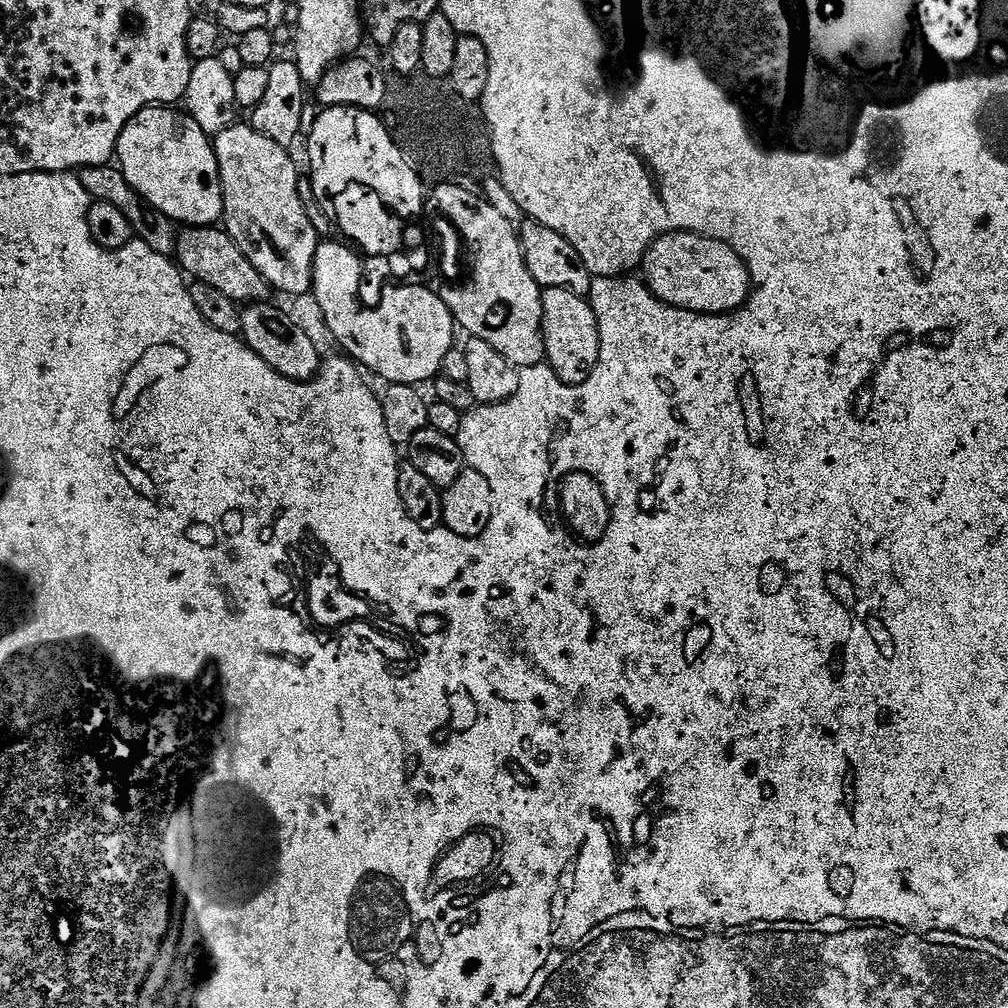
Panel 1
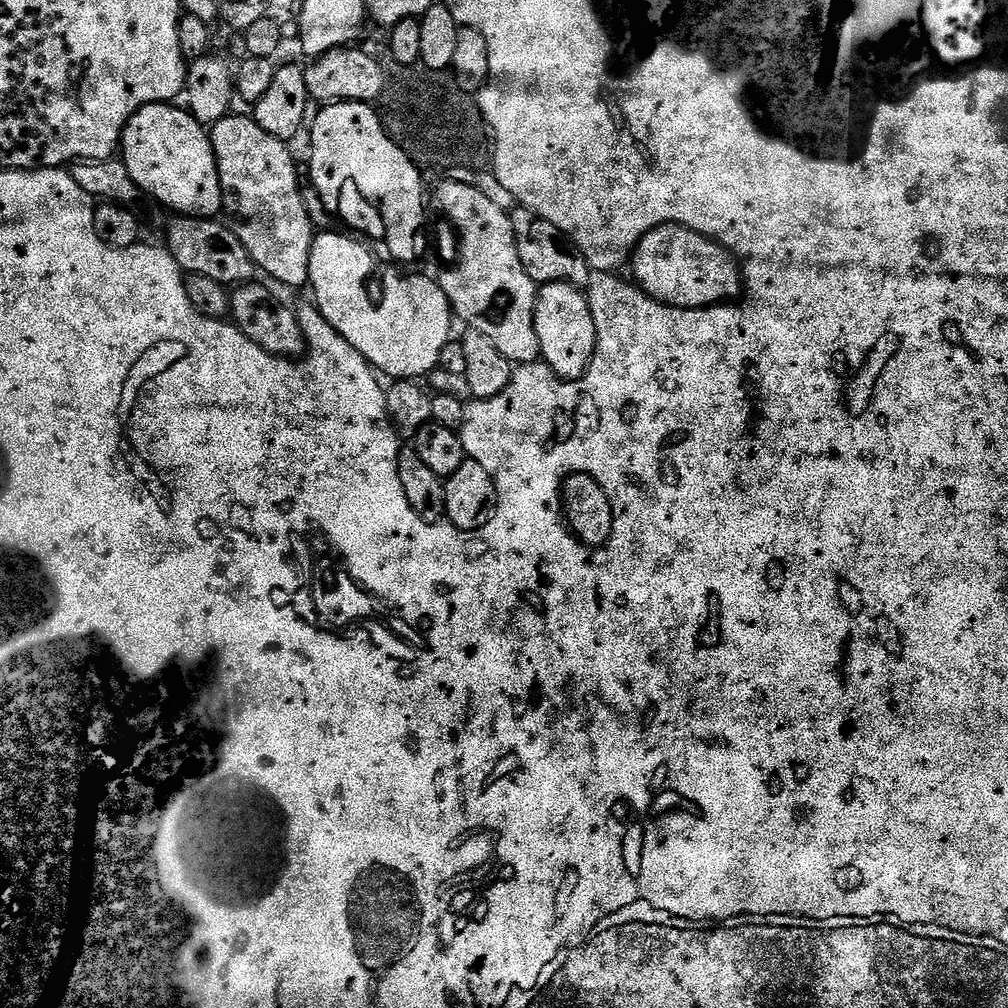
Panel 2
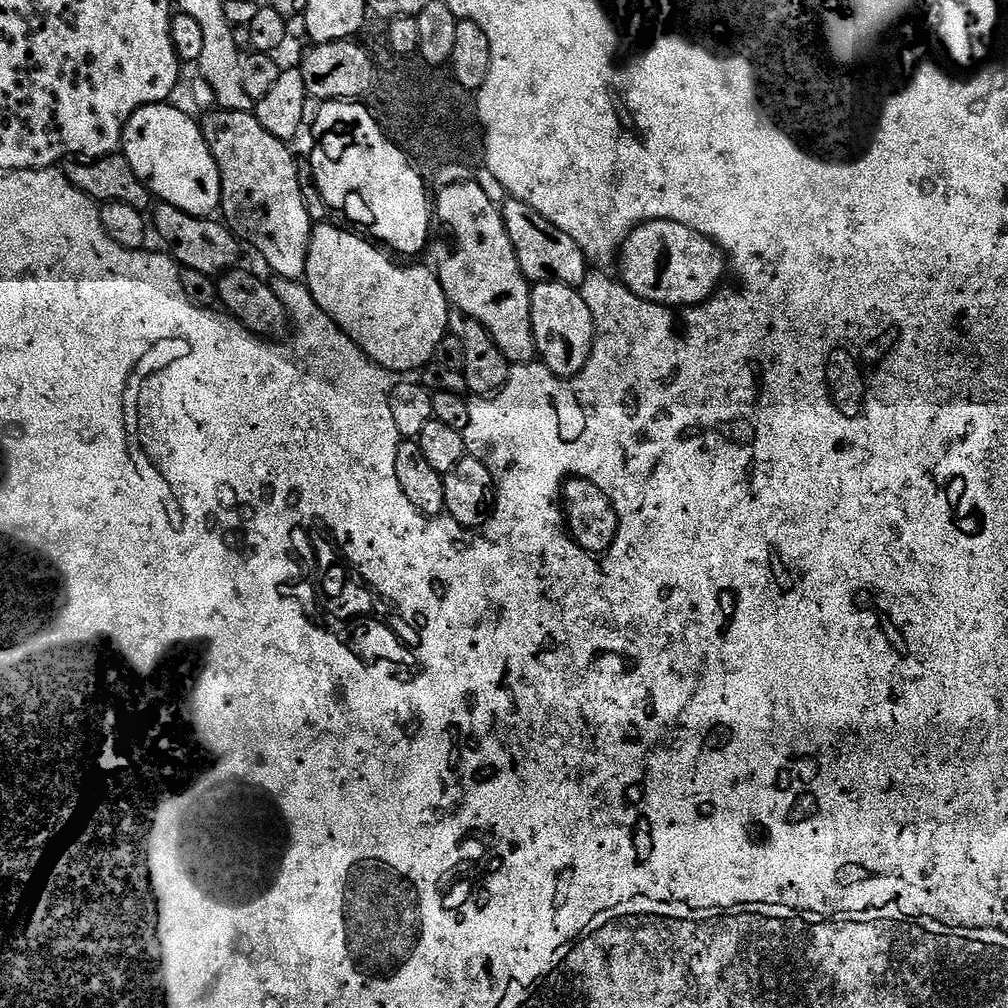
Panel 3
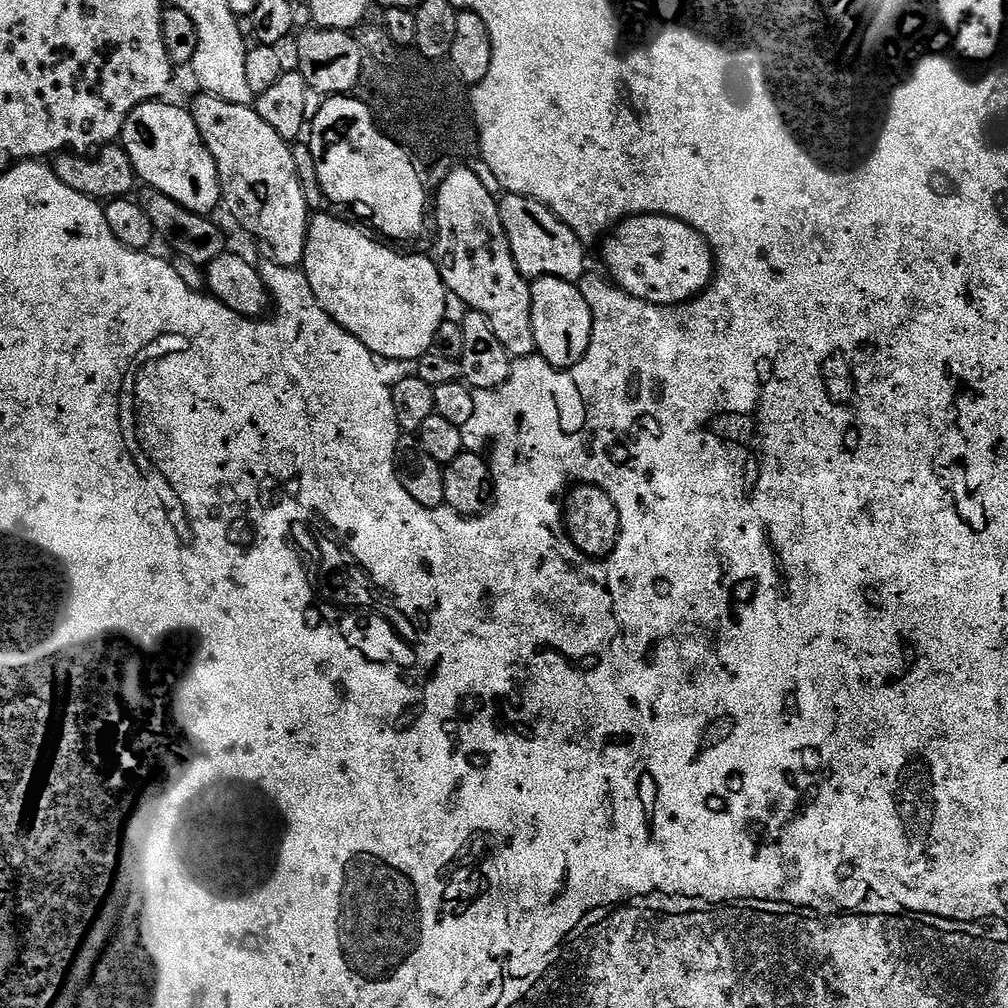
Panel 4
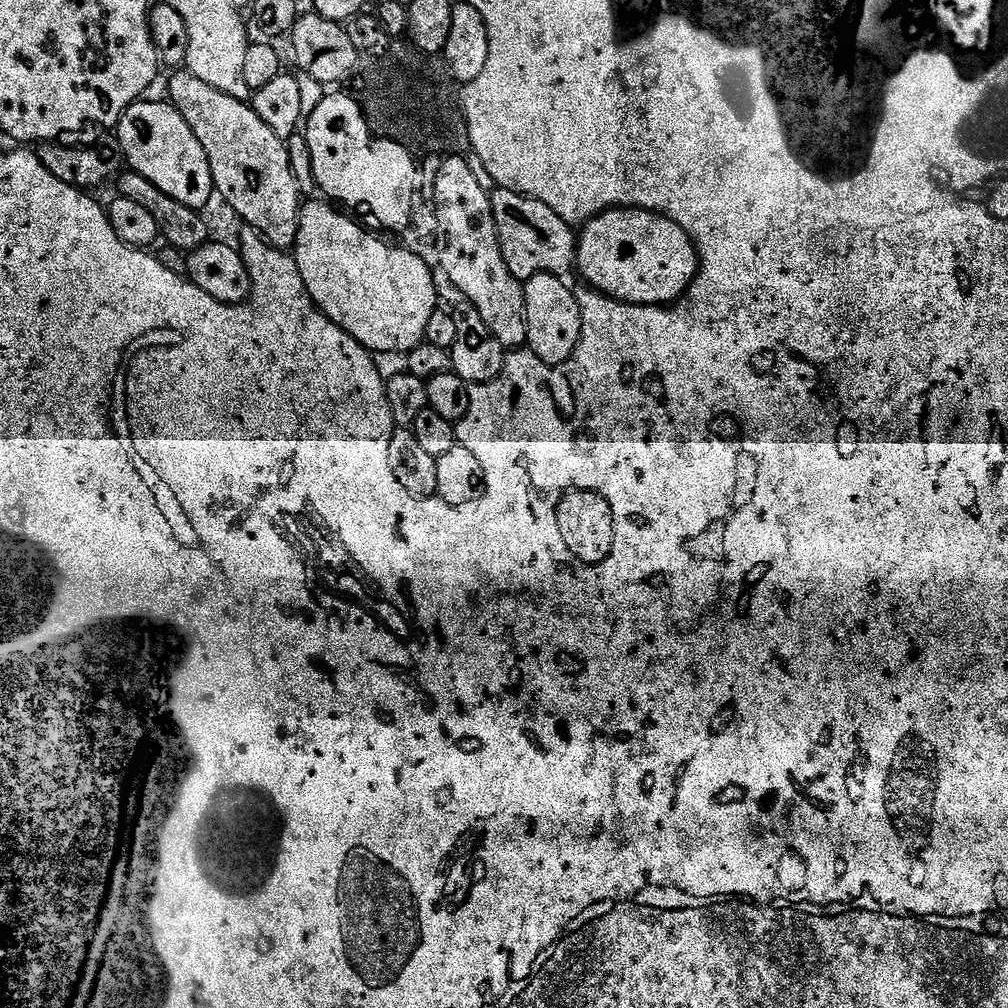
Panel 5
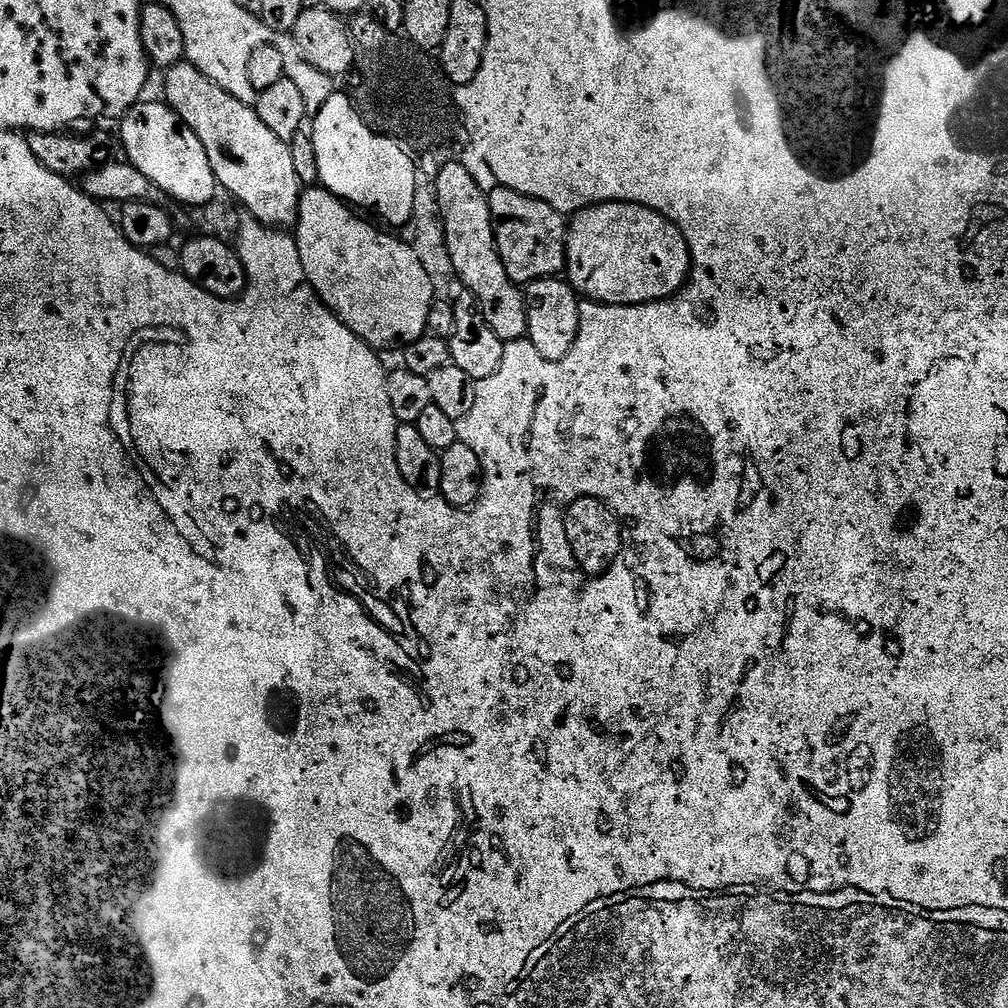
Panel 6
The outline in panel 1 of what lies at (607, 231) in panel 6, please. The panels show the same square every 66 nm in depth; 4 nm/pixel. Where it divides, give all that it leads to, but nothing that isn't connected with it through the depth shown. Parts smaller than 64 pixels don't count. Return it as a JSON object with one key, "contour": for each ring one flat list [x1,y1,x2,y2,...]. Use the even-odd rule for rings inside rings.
{"contour":[[668,232,658,237,648,247,648,253,643,258,642,276,650,291,662,302,682,310,703,312,705,316,722,316,725,312,743,308,754,287,744,259,733,248,712,236,699,236,697,232]]}

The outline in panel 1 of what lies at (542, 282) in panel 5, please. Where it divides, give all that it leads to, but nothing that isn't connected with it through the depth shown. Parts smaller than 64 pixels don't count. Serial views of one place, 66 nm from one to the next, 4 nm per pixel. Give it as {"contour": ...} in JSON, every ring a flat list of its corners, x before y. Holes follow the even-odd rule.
{"contour":[[545,288,542,292,544,355,564,384,586,382,600,357,600,327,596,321,598,312,588,302,571,288]]}

